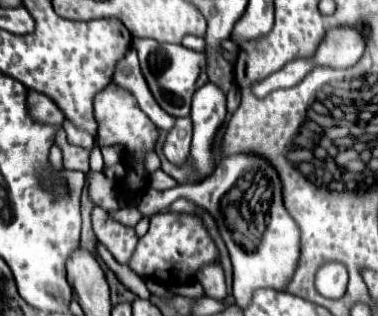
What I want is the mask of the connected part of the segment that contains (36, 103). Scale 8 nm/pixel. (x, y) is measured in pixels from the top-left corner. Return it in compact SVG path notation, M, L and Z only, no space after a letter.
M28 89L26 107L28 107L30 117L34 117L36 123L42 123L42 125L62 125L64 123L62 111L56 109L54 101L50 101L46 95L42 95L38 91Z

